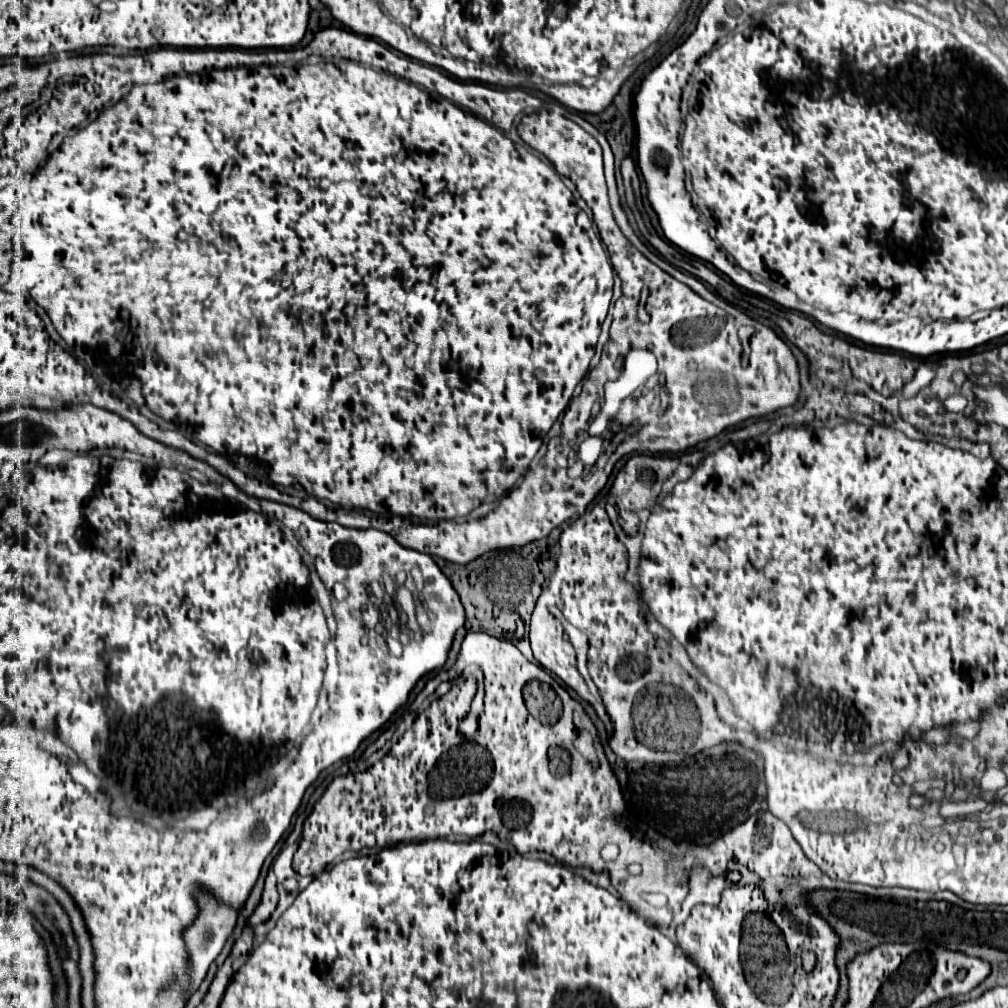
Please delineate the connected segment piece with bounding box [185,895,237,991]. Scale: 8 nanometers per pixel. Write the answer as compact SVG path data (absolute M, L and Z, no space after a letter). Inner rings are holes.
M205 895L199 897L199 903L203 911L195 919L195 923L185 929L185 943L189 949L189 959L193 963L193 975L191 975L191 989L195 991L199 983L205 979L209 965L215 961L215 957L221 953L229 933L235 927L237 913L217 905L215 901L207 899Z

